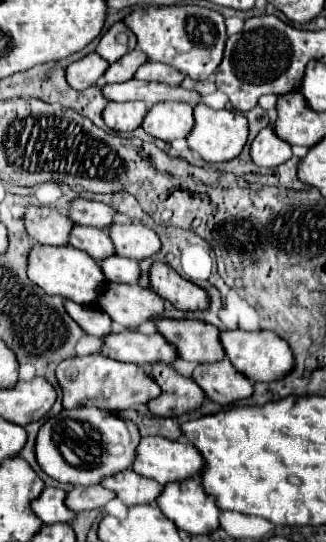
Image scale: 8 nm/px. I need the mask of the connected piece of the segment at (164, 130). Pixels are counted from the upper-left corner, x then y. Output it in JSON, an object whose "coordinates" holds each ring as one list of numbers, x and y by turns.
{"coordinates":[[157,103,147,111,143,129,155,139,173,141,185,139,195,125,193,107,189,103]]}

